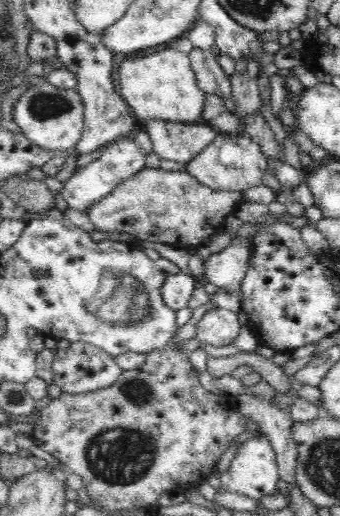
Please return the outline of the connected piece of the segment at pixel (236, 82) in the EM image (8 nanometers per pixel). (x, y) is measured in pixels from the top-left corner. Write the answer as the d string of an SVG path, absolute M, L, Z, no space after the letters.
M235 71L231 75L231 87L233 87L233 99L237 101L237 111L233 113L237 119L247 117L253 113L261 113L261 91L259 91L259 77L251 77L247 71Z

